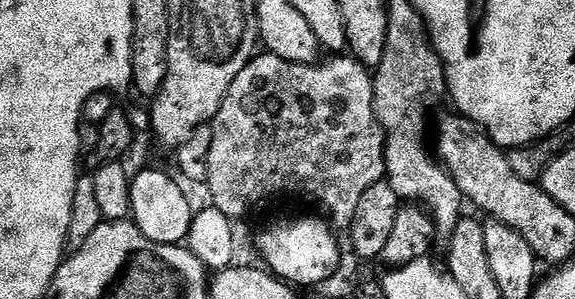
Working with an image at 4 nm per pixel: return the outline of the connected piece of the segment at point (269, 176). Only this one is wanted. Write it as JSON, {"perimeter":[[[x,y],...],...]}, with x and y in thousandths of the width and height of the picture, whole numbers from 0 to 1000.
{"perimeter":[[[459,171],[440,191],[433,217],[421,224],[421,237],[414,237],[407,278],[400,278],[400,304],[393,304],[386,331],[386,358],[379,385],[365,408],[369,462],[365,465],[358,615],[362,615],[362,645],[369,656],[367,696],[386,706],[386,719],[395,726],[416,732],[416,726],[435,722],[450,686],[459,686],[464,672],[477,669],[478,659],[530,659],[536,672],[551,672],[565,699],[562,709],[569,716],[576,749],[586,769],[603,769],[610,756],[616,719],[623,706],[623,666],[630,666],[630,652],[637,652],[637,639],[643,639],[650,612],[670,602],[668,441],[650,385],[654,278],[643,234],[610,184],[577,184],[570,194],[574,194],[572,204],[558,201],[555,211],[527,217],[504,211],[497,197],[483,197],[475,177]]]}

